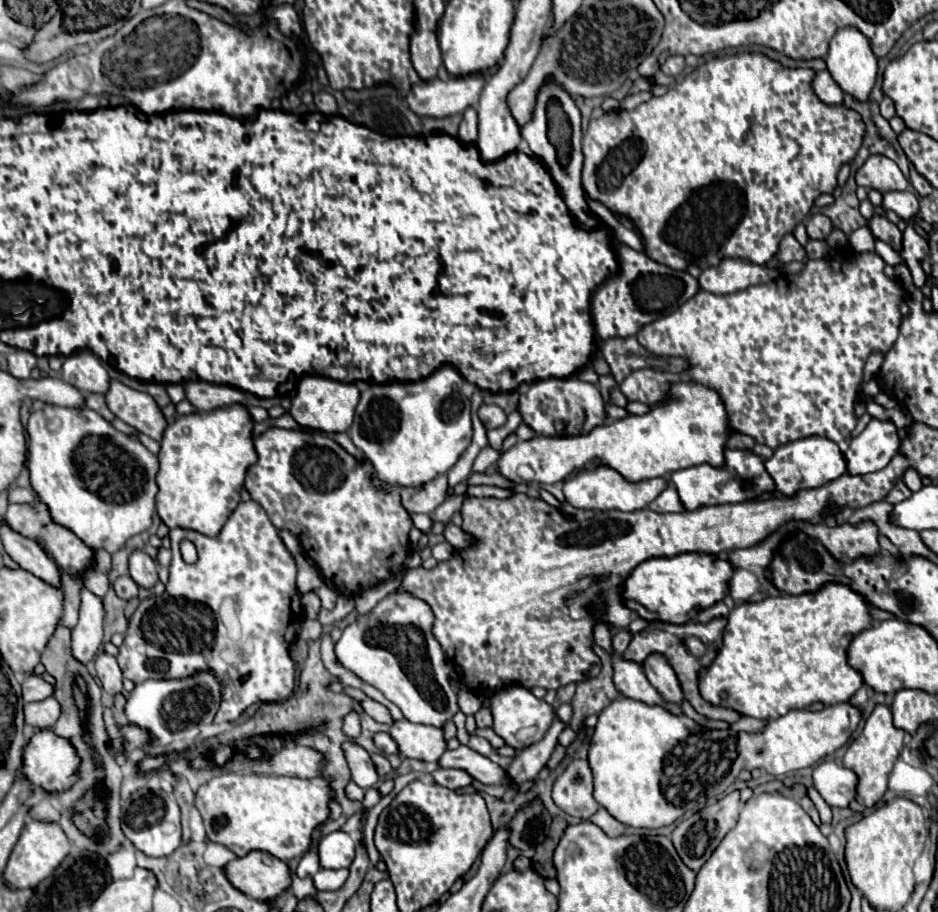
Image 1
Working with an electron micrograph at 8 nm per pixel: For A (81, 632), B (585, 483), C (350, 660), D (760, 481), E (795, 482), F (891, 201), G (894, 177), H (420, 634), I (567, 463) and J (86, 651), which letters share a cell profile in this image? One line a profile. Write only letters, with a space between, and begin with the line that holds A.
A J
B
C H
D
E
F
G
I

